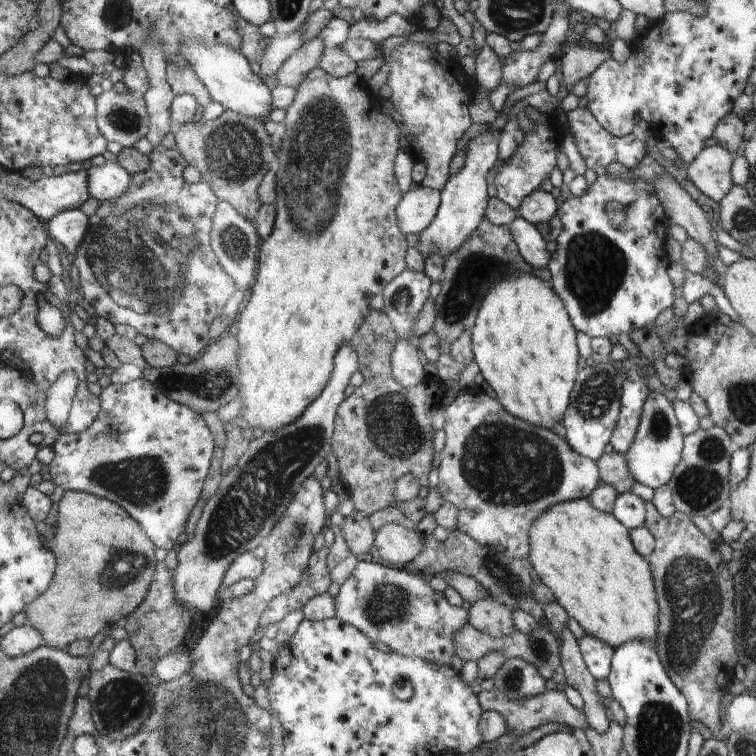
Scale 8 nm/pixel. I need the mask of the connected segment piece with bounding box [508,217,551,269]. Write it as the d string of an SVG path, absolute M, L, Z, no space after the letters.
M516 217L508 228L522 259L532 267L547 268L551 256L546 250L547 243L542 239L536 225Z

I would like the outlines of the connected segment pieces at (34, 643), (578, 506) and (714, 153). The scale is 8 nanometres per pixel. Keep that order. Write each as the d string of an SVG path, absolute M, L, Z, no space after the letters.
M27 623L20 628L14 628L3 638L1 650L10 657L19 658L30 655L45 644L42 632Z
M574 500L559 503L553 508L550 508L546 513L543 513L530 530L530 540L532 544L532 552L529 556L529 562L540 577L541 584L544 584L555 597L559 606L564 608L566 615L572 617L584 629L586 635L592 636L606 645L609 645L615 650L622 647L631 641L651 641L657 643L659 638L658 633L658 604L655 594L655 587L651 576L651 571L646 558L634 549L632 538L629 536L629 530L625 528L612 513L602 513L598 509L593 508L593 505L588 503L588 500Z
M707 145L706 148L696 157L696 159L687 165L688 179L692 184L704 193L708 198L714 201L722 201L733 189L731 178L732 154L722 145Z

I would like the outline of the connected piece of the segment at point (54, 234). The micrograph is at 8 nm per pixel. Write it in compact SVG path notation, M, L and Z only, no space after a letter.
M78 208L58 214L48 224L48 230L52 239L58 245L62 245L68 251L77 255L89 236L92 224L92 217L82 208Z

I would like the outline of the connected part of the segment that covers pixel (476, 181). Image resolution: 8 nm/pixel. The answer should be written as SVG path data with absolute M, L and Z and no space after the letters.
M487 130L470 141L466 150L465 164L462 169L440 190L441 205L437 216L420 235L415 250L424 258L431 255L447 255L458 251L462 244L475 232L480 222L485 218L484 212L488 205L486 176L498 160L498 144L500 130Z

